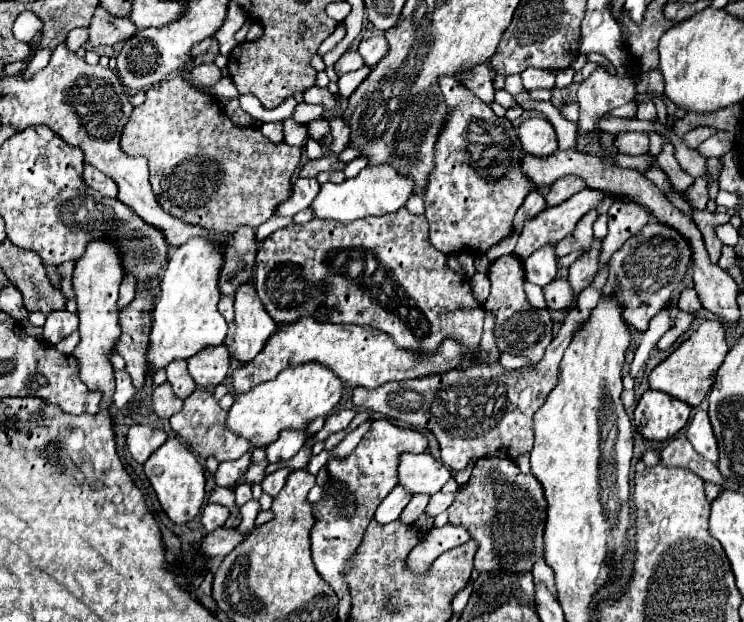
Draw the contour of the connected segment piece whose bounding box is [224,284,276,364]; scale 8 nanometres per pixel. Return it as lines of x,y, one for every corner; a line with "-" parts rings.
244,284
236,292
236,318
228,328
226,348
234,360
246,364
250,362
266,344
266,340
276,332
276,324
266,314
262,302
256,296
254,284

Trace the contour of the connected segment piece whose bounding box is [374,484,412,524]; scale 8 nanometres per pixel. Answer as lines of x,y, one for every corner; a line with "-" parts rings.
400,484
382,500
382,504
378,506
378,510
376,510
376,520
380,522
380,524
388,524
388,522
394,522
394,520
398,520
400,518
400,514
402,514
402,510
406,508
406,504
410,502
410,492
406,492

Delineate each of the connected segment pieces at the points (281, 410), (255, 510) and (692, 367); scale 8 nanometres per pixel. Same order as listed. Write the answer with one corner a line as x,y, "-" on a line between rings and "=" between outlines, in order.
308,362
302,366
282,370
274,380
254,386
254,390
240,394
228,410
228,428
252,442
252,446
268,446
282,430
302,430
308,420
328,416
340,402
344,382
326,366
=
253,501
253,503
245,503
240,507
240,513
242,516
242,521
240,525
236,528
239,532
247,532
255,527
255,519
259,513
259,502
=
706,320
694,330
694,334
680,344
660,366
656,366
650,374
650,388
662,390
690,406
698,406
706,392
712,388
716,380
716,372
722,366
724,358
728,354
728,344
726,344
726,332
724,326
718,320

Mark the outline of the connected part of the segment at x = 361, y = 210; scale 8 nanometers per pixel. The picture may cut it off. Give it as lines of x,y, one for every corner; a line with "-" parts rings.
378,164
378,166
366,166
358,176
348,178
342,184
332,184
332,182
322,184
316,200
312,202
312,210
318,218
330,218
348,224
358,218
384,216
396,212
408,202
412,194
414,194
414,180
402,176
394,166

